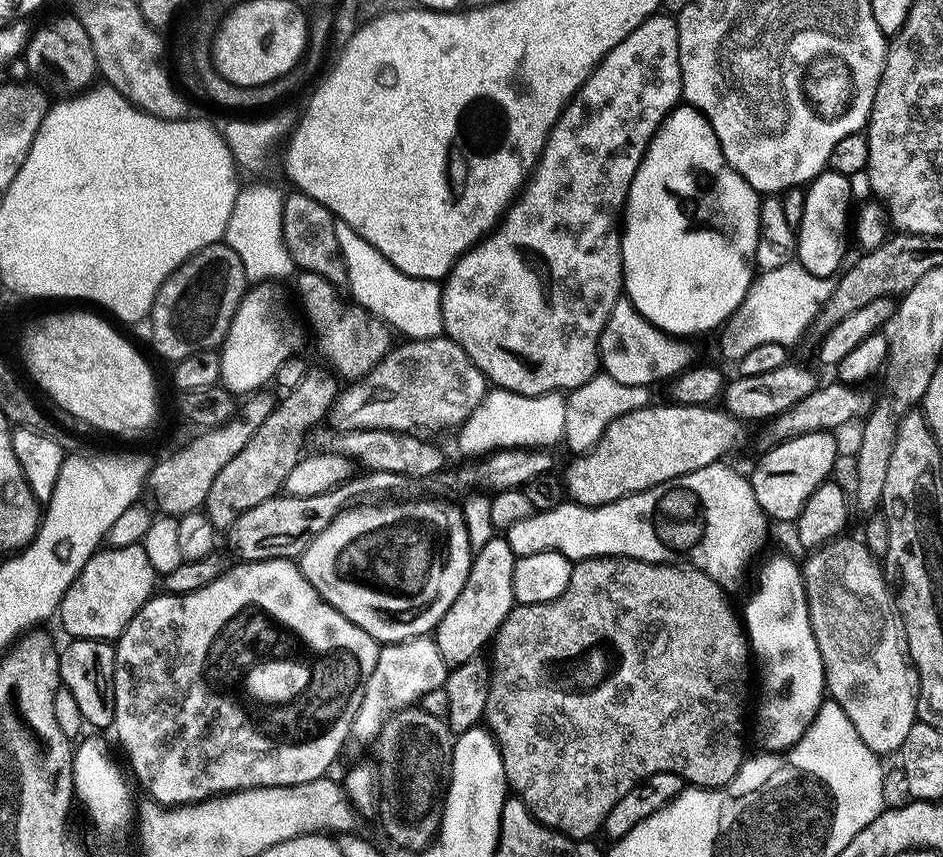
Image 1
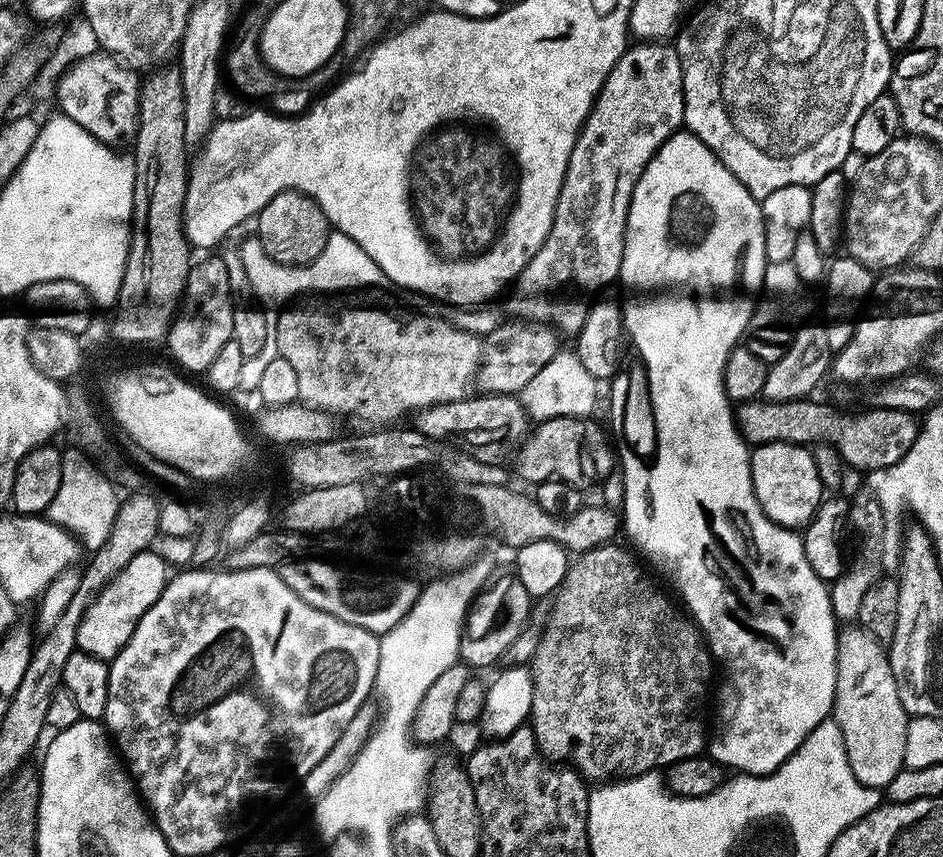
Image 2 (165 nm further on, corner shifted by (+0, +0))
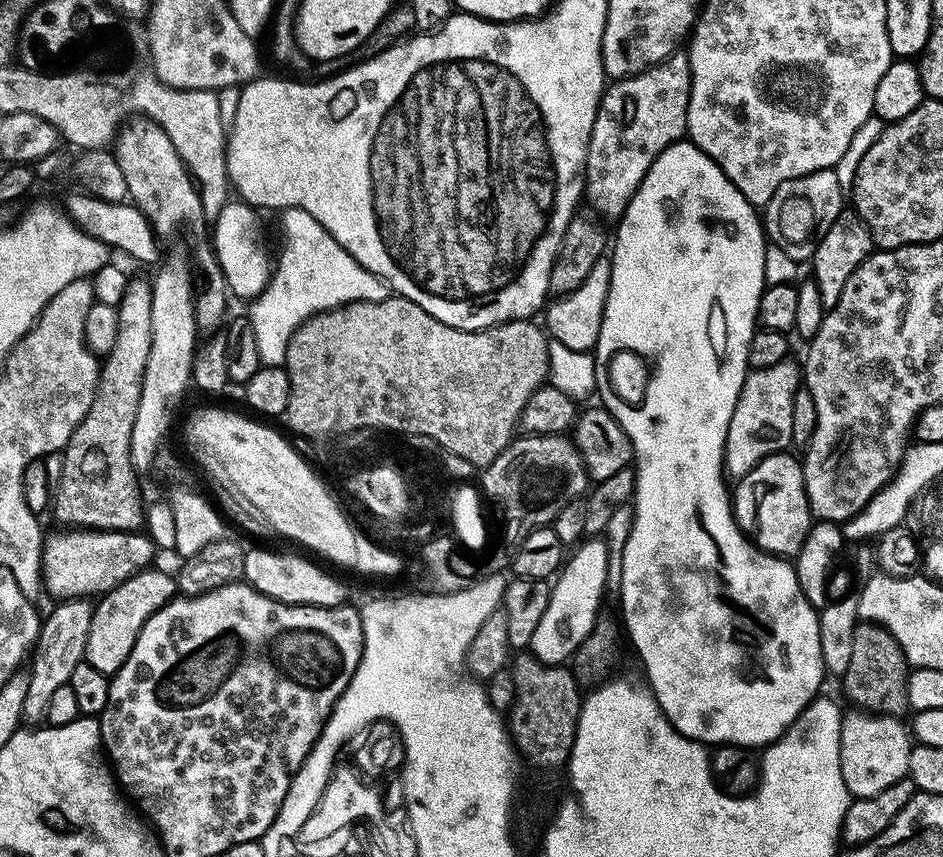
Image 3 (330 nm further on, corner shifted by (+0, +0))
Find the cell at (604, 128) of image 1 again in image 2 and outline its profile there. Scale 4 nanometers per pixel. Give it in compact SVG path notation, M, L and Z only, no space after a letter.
M640 42L629 47L614 66L584 123L584 129L580 131L570 166L566 170L566 182L558 198L550 238L546 238L546 246L538 250L530 266L526 266L511 289L512 301L508 308L517 321L551 325L564 338L580 335L594 301L603 293L600 291L612 283L615 285L620 279L634 190L658 150L684 127L684 71L675 47L668 42Z

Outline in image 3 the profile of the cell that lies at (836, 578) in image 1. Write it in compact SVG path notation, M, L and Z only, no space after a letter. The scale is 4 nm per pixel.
M852 710L844 717L842 726L842 774L848 791L856 798L874 798L882 790L890 790L909 775L914 740L909 729L891 716L871 715Z

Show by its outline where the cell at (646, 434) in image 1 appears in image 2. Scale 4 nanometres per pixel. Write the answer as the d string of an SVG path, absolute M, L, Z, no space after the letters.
M763 399L753 400L739 405L738 427L741 436L749 445L761 444L799 444L801 446L819 446L828 444L836 448L838 454L844 459L849 469L857 468L860 472L884 472L894 470L910 454L914 442L920 436L921 421L913 413L902 410L886 410L885 408L872 408L868 412L860 412L851 416L848 412L839 412L828 404L815 404L815 399L788 400L785 404L773 404Z

